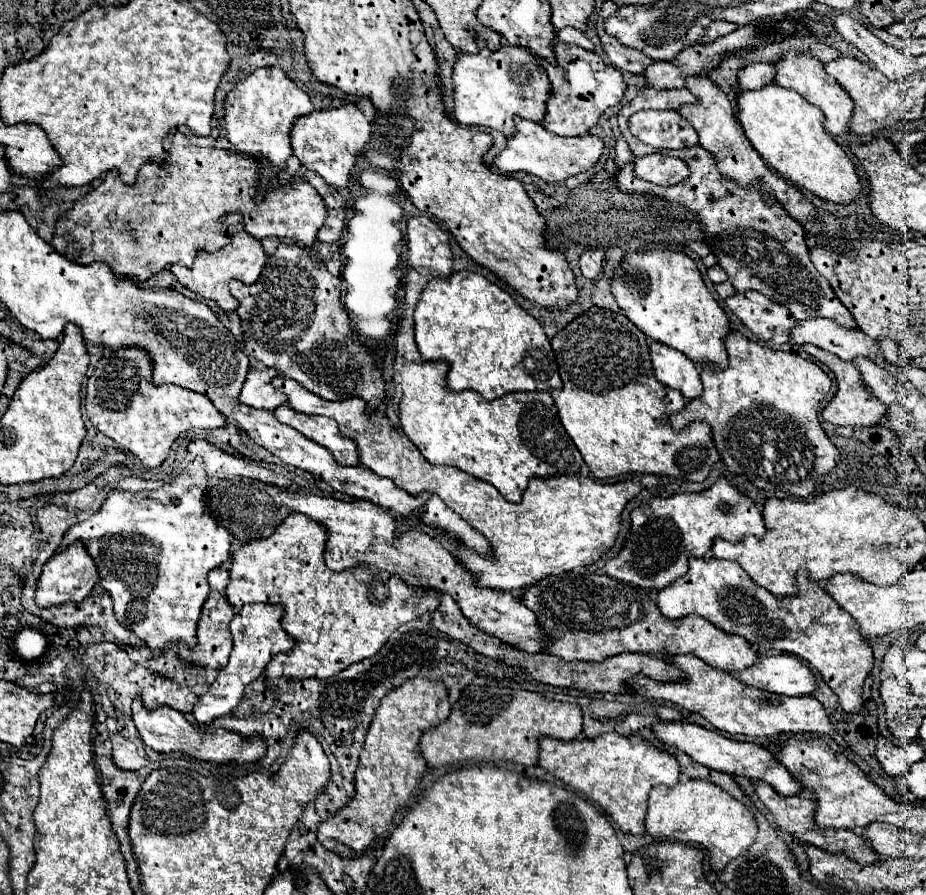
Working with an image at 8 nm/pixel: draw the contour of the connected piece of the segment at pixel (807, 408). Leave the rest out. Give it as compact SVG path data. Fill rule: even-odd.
M729 332L725 348L729 354L729 368L727 370L713 370L711 366L703 368L703 394L701 398L687 402L687 406L671 418L673 430L677 432L689 426L689 422L703 420L711 424L715 448L731 474L747 478L759 490L767 492L779 490L795 498L809 496L815 484L841 462L839 450L827 438L817 418L819 402L827 396L831 388L831 378L815 362L805 360L793 352L763 348L757 342L743 338L739 332Z

